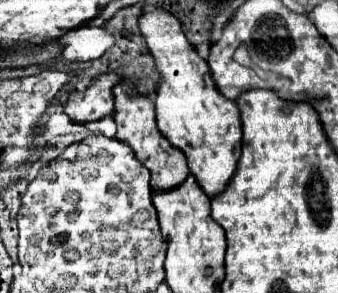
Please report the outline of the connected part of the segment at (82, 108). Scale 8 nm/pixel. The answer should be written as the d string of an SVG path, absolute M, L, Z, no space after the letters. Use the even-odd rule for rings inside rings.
M105 74L97 78L83 94L71 92L65 104L65 114L79 124L99 120L113 112L113 92L111 88L117 84L115 74Z

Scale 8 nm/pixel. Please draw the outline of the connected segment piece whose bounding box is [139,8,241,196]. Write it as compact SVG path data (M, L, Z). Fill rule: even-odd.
M163 8L143 12L139 28L159 72L155 96L157 126L175 148L185 152L191 174L195 174L205 194L213 196L217 190L225 188L225 182L233 176L235 164L241 156L239 108L217 90L207 62L189 44L181 22L171 12Z

